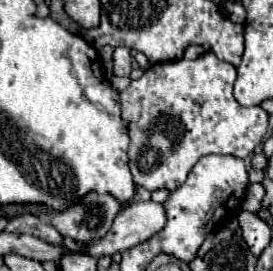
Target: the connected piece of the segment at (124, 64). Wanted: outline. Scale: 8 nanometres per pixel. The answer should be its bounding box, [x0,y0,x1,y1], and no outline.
[113,47,131,77]

